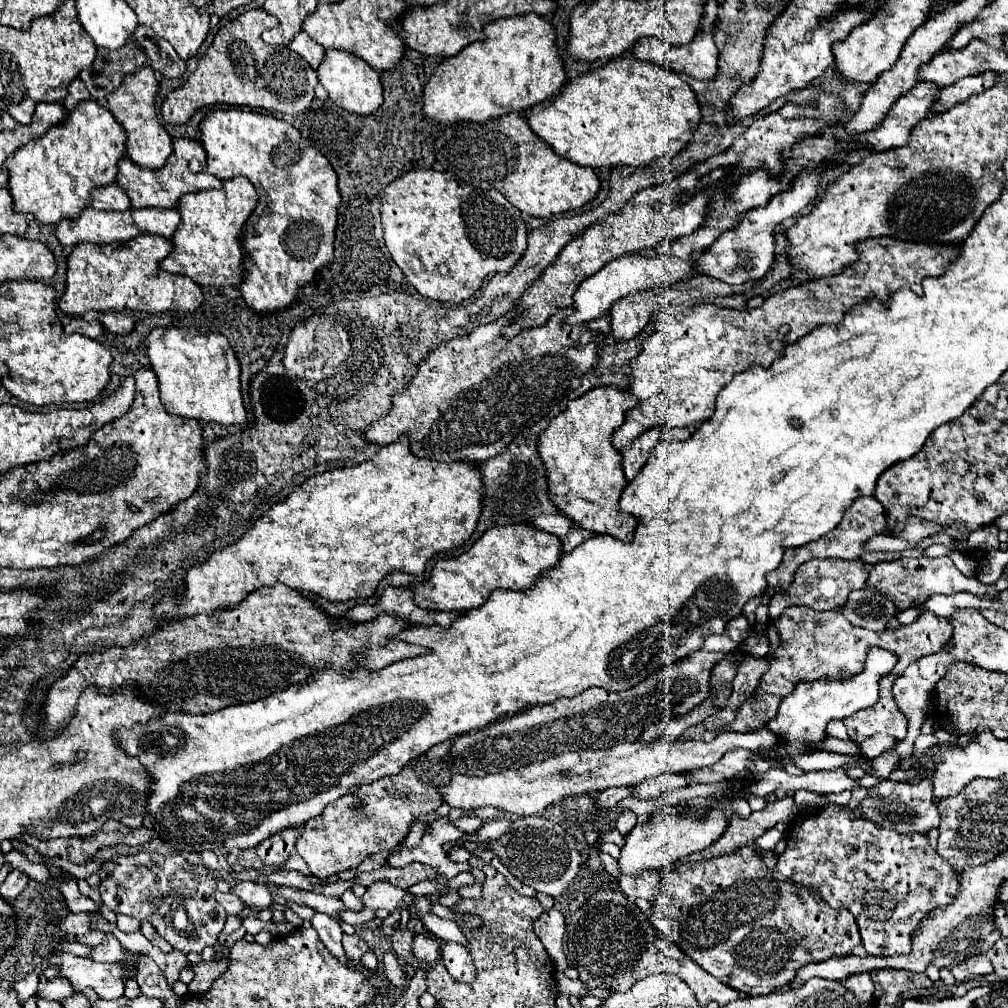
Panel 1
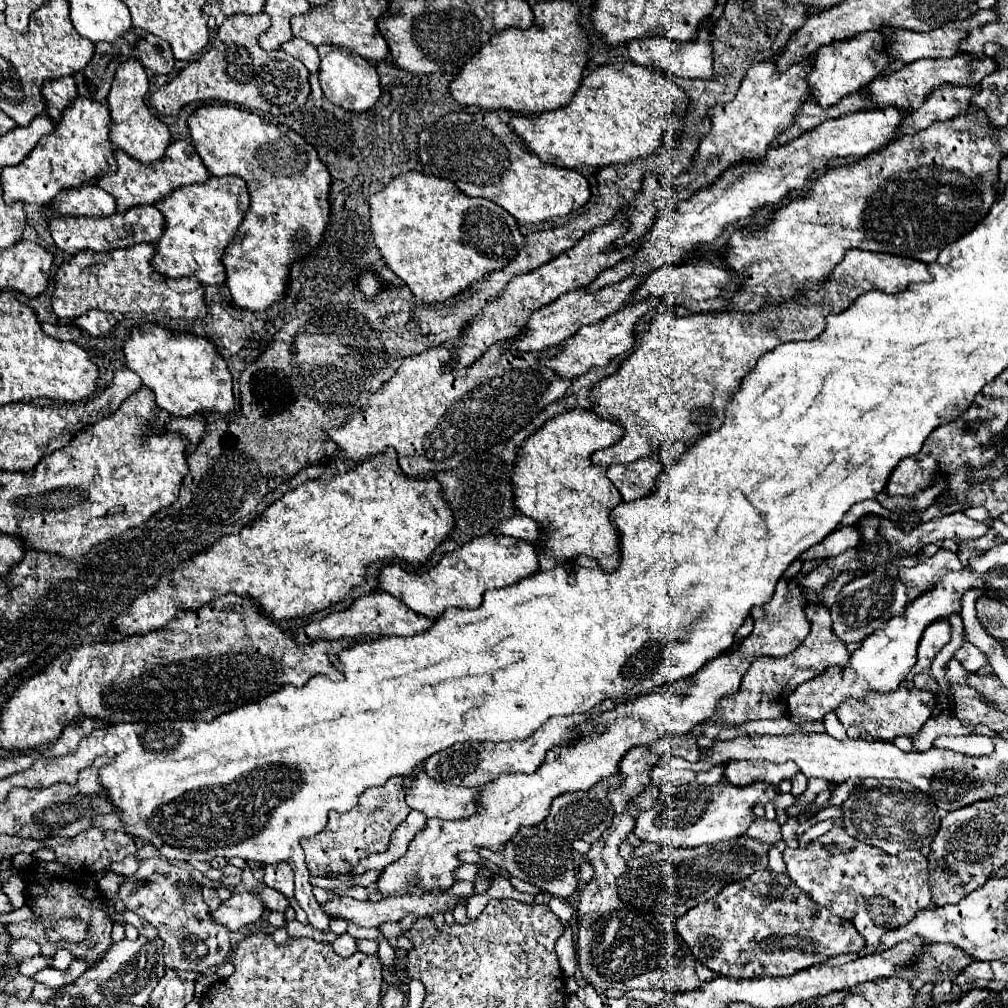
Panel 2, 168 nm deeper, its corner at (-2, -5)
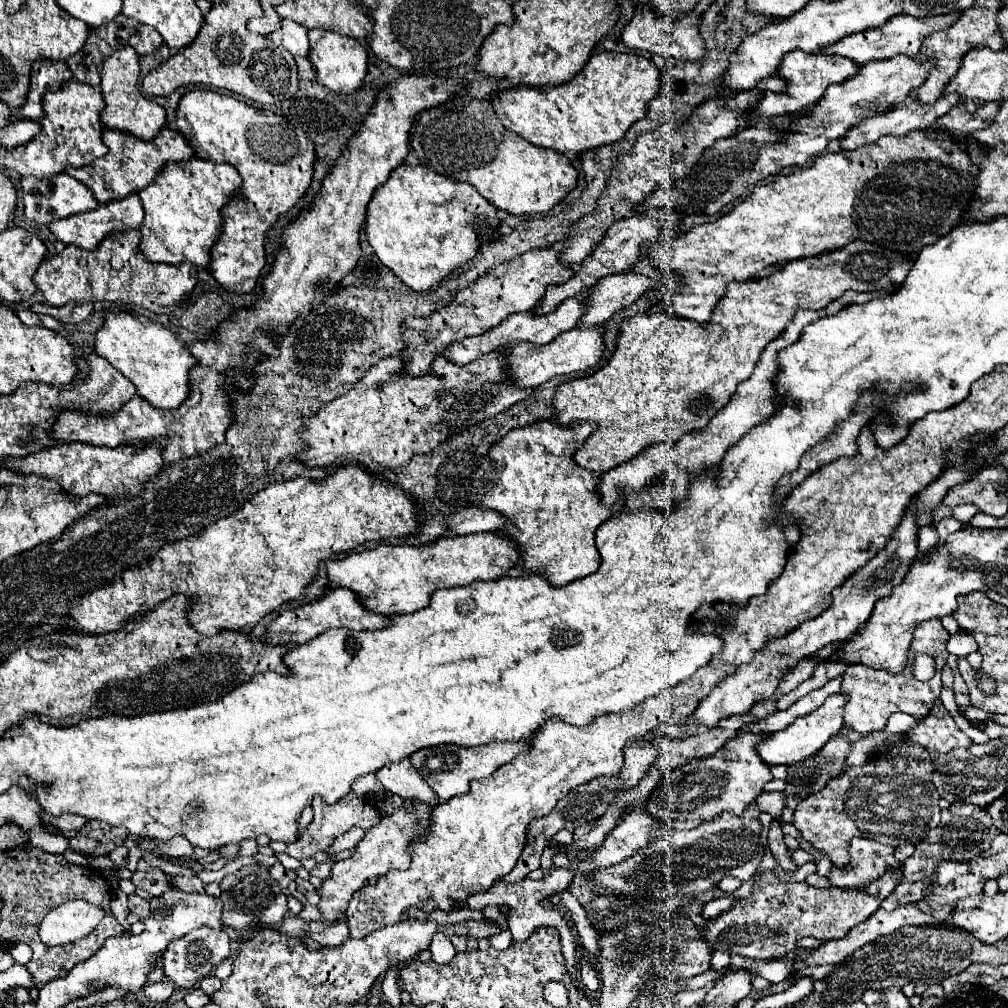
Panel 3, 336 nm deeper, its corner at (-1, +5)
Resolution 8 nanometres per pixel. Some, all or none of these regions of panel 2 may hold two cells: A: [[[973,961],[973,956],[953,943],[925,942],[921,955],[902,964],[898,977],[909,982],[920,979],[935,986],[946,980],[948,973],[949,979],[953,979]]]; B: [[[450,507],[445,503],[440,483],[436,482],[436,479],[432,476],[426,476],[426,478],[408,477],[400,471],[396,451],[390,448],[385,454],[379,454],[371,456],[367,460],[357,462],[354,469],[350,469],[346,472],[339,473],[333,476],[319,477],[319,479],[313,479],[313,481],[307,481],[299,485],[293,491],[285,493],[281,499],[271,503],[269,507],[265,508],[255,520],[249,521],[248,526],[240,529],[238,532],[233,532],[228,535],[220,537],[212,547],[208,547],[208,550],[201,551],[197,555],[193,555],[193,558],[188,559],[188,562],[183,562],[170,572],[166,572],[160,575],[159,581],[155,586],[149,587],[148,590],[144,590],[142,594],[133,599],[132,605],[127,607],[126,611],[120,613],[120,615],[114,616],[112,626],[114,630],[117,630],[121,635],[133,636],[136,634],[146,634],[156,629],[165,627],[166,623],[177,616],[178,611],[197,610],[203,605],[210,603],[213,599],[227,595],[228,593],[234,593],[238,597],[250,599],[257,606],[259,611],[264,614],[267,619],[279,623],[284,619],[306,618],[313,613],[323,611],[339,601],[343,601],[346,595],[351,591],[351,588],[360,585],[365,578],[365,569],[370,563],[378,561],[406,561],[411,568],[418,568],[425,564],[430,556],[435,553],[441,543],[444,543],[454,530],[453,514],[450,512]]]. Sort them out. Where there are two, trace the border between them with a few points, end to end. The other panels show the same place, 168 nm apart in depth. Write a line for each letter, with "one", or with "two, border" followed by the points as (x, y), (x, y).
A: one
B: one

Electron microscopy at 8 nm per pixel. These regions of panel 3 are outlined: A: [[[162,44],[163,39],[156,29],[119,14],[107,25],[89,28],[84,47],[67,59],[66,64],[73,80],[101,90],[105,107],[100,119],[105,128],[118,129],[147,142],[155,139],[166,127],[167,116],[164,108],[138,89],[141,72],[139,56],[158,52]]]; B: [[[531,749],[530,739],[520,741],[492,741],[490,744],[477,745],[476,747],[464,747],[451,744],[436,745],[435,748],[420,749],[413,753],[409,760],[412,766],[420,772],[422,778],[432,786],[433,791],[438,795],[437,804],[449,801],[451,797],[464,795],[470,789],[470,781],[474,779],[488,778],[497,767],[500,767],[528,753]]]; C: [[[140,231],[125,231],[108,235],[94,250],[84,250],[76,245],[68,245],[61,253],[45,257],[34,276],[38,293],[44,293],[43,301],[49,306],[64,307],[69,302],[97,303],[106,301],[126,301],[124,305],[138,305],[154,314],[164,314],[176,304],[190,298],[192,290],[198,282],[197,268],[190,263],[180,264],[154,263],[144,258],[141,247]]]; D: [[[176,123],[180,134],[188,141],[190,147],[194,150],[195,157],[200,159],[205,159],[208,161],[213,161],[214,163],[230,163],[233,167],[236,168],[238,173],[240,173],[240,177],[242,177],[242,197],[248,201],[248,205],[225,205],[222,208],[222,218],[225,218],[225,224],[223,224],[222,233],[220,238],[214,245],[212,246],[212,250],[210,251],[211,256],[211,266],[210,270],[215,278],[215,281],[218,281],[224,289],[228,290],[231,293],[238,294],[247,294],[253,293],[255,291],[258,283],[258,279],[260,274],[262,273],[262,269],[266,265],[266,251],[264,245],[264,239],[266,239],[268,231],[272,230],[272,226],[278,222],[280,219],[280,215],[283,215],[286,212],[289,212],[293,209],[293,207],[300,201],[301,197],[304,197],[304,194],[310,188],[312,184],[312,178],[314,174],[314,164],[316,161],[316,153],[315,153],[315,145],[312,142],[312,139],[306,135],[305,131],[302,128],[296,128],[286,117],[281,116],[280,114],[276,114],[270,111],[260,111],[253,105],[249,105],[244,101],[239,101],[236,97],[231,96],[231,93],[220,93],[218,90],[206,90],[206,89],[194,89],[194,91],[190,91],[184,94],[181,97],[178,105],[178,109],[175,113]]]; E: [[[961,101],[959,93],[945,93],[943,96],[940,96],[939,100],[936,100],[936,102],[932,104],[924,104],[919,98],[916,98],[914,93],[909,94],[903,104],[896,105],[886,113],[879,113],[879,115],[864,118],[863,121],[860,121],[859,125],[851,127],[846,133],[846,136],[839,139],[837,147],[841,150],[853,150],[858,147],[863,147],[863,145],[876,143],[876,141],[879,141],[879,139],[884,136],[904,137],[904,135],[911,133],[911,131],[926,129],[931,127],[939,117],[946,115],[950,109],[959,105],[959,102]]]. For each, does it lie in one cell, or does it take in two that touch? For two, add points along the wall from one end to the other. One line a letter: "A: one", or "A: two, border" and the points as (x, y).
A: two, border (139, 55), (128, 45), (120, 46), (110, 54), (101, 66), (100, 88)
B: one
C: one
D: one
E: one

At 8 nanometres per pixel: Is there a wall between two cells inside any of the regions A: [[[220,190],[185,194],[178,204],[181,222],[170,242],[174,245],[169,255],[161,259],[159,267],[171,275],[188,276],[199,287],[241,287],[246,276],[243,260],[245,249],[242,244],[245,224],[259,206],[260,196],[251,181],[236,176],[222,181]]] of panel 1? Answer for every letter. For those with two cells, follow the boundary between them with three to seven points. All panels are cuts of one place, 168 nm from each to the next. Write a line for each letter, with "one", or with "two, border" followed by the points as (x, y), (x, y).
A: one

